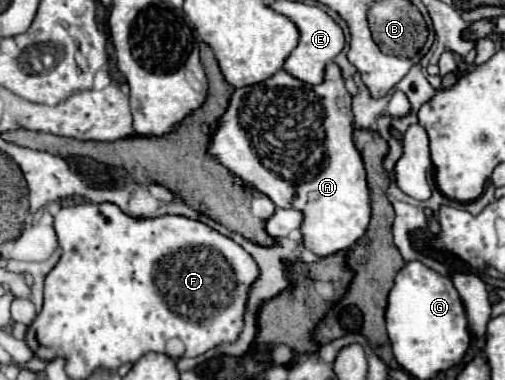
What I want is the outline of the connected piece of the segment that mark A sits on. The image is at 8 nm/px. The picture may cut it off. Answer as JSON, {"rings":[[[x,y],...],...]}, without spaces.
{"rings":[[[336,63],[326,67],[322,85],[296,81],[296,77],[282,69],[260,85],[234,91],[230,107],[210,143],[210,151],[230,173],[268,195],[276,207],[300,209],[304,213],[304,247],[326,257],[352,247],[364,235],[370,221],[368,181],[364,177],[364,161],[360,161],[360,151],[352,141],[352,131],[352,95],[346,91],[342,71]]]}

